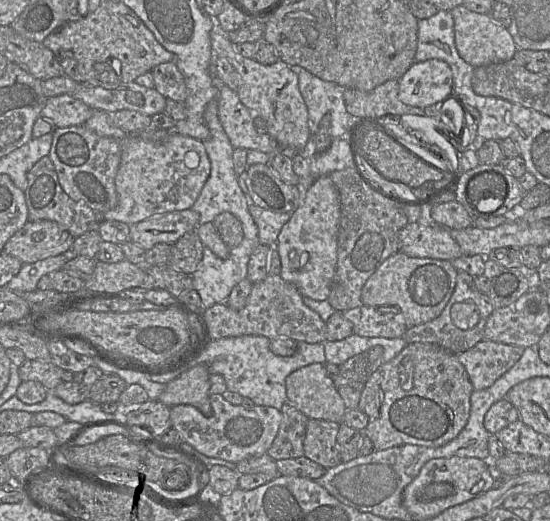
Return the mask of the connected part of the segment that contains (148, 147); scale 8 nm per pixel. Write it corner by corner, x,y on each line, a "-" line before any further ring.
95,110
83,125
99,136
117,140
121,146
121,160
115,177
117,204
103,215
103,220
132,225
159,214
191,209
211,171
203,141
177,132
169,133
160,141
150,141
117,127
112,114

